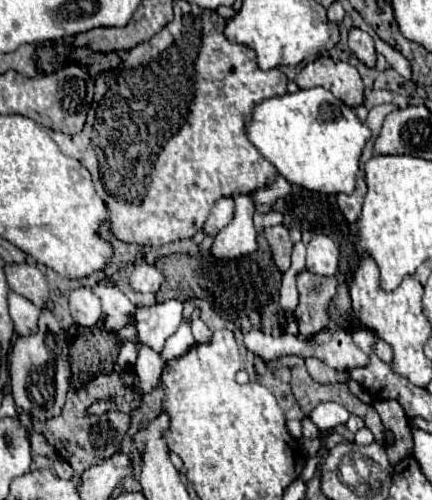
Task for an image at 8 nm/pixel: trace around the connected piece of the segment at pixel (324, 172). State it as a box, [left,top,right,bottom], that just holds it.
[245,87,371,193]

